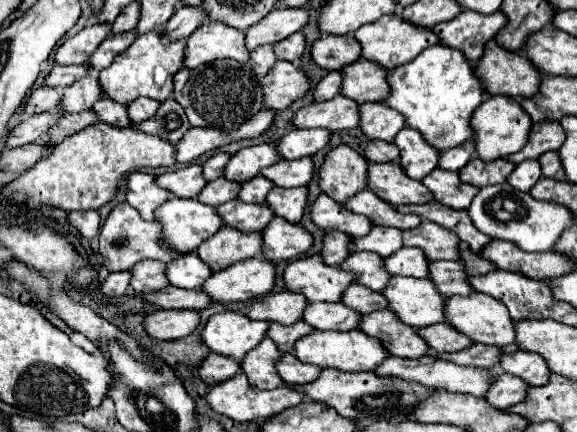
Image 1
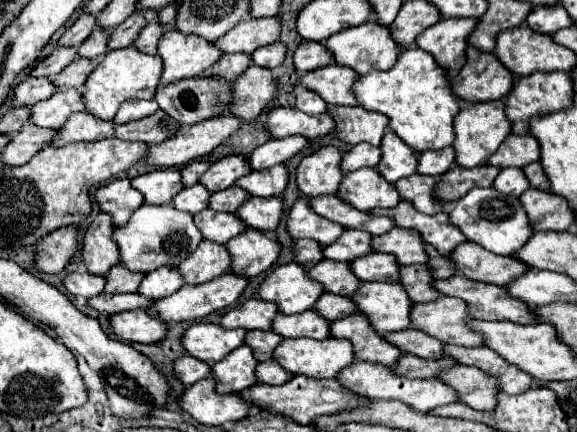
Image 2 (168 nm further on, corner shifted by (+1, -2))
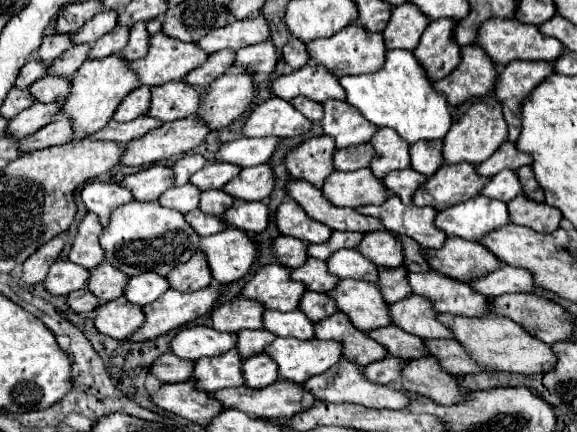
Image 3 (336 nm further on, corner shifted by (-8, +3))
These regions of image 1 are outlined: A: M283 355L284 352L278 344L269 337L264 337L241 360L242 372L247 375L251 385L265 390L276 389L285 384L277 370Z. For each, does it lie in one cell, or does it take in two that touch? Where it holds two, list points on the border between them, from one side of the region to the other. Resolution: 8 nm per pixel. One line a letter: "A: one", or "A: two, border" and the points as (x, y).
A: one

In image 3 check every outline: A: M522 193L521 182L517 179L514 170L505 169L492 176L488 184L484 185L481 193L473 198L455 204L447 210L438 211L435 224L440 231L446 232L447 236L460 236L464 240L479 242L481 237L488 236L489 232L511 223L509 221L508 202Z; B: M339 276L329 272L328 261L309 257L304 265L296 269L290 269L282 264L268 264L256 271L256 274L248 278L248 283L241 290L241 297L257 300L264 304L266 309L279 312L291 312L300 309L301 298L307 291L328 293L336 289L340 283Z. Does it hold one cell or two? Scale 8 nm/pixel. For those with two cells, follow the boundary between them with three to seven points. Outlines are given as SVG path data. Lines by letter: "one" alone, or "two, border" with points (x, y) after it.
A: two, border (481, 193), (494, 198), (507, 203)
B: two, border (292, 269), (291, 277), (301, 282), (307, 290)

